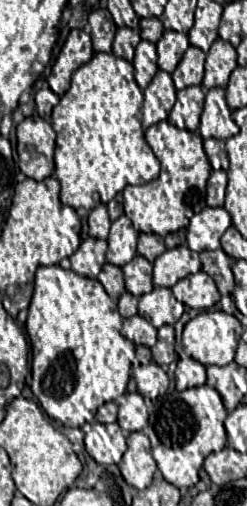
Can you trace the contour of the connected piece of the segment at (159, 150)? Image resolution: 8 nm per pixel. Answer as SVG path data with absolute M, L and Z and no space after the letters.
M166 120L146 130L146 142L160 160L162 170L160 176L152 182L124 188L124 214L132 220L132 226L138 232L154 232L166 236L186 228L190 218L206 206L206 182L212 166L202 148L202 138L196 132L176 128Z

